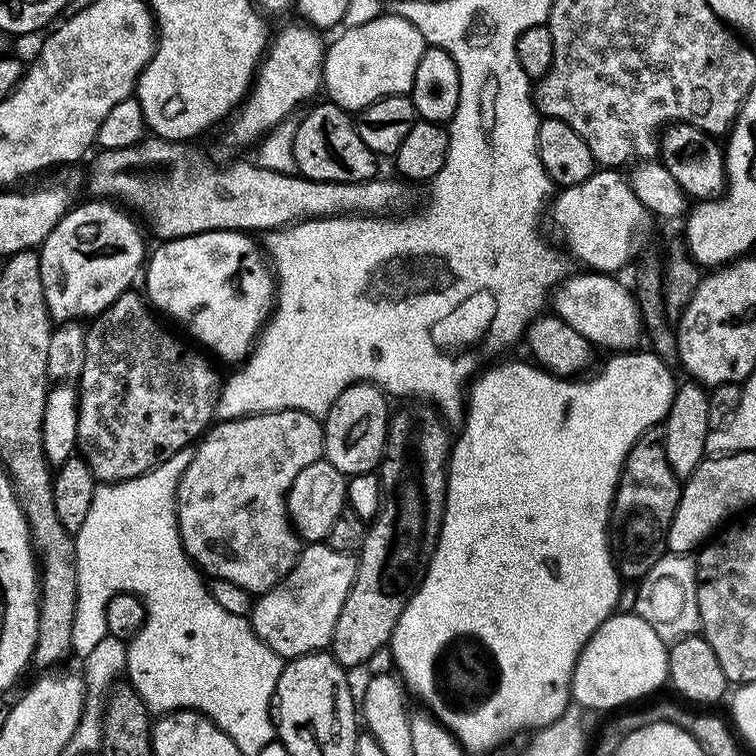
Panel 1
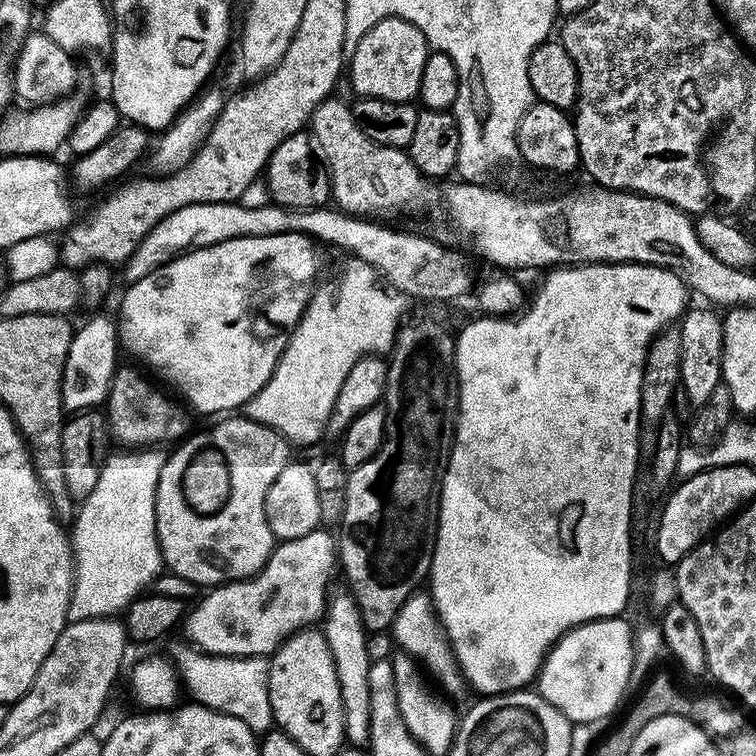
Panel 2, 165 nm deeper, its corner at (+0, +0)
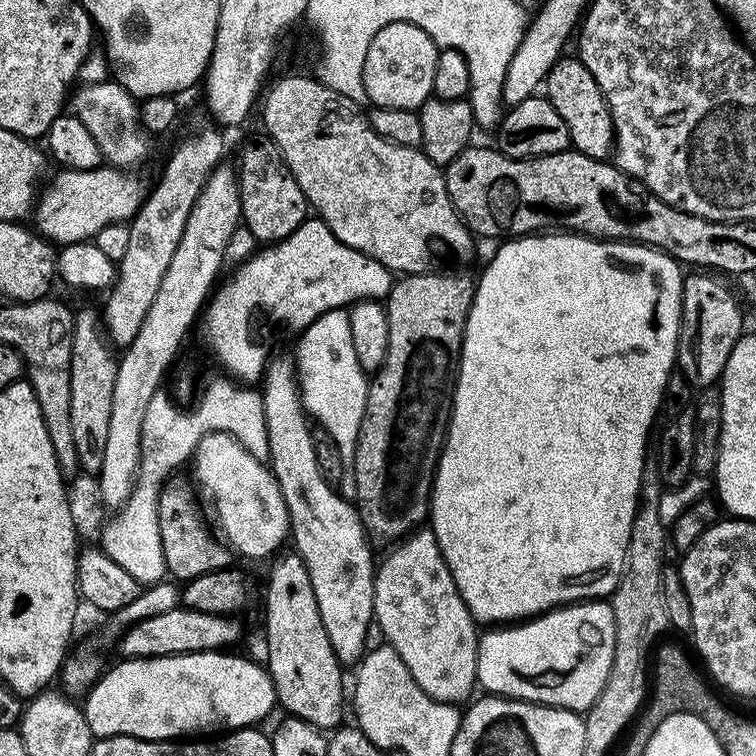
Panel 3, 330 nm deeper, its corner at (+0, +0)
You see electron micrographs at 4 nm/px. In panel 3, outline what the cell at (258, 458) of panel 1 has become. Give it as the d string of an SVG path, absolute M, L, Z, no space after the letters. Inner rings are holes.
M172 478L160 489L160 501L158 502L158 530L162 534L162 554L168 567L167 575L180 582L193 580L195 576L201 576L207 572L213 572L219 568L229 567L227 543L218 541L212 537L200 508L196 505L197 493L193 485L184 480Z

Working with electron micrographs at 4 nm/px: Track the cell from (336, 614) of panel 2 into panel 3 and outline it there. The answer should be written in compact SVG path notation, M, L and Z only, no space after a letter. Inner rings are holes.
M269 359L264 370L263 383L268 383L266 391L265 420L266 432L269 435L269 461L272 473L276 476L282 490L282 498L288 507L290 540L294 550L302 558L314 586L314 598L318 598L318 614L322 614L322 626L330 637L330 646L339 658L341 665L352 666L363 657L363 642L366 628L373 622L375 575L372 562L373 545L365 531L364 523L351 499L345 498L328 485L326 477L320 473L320 460L316 457L316 444L312 441L312 432L308 429L309 417L300 400L300 386L296 383L296 365L291 359Z

